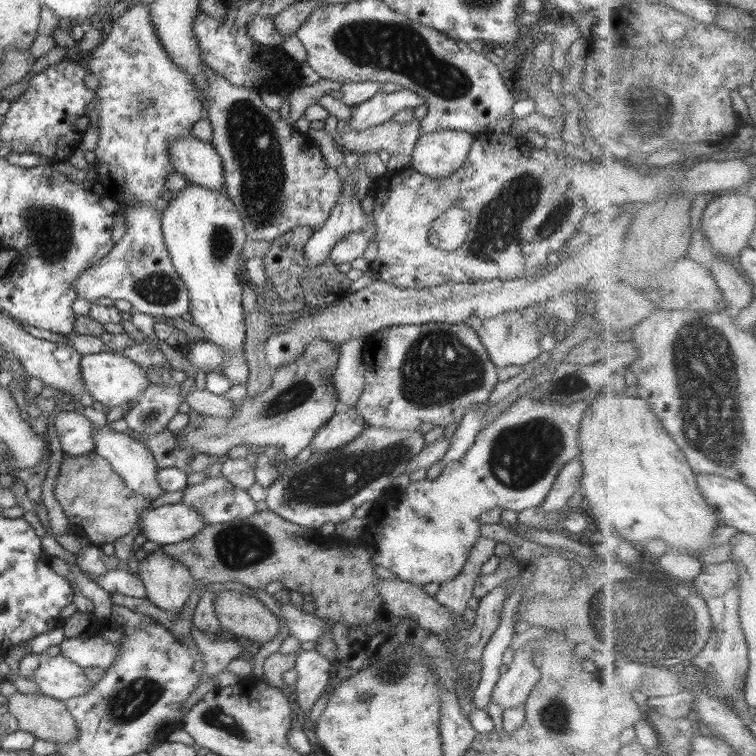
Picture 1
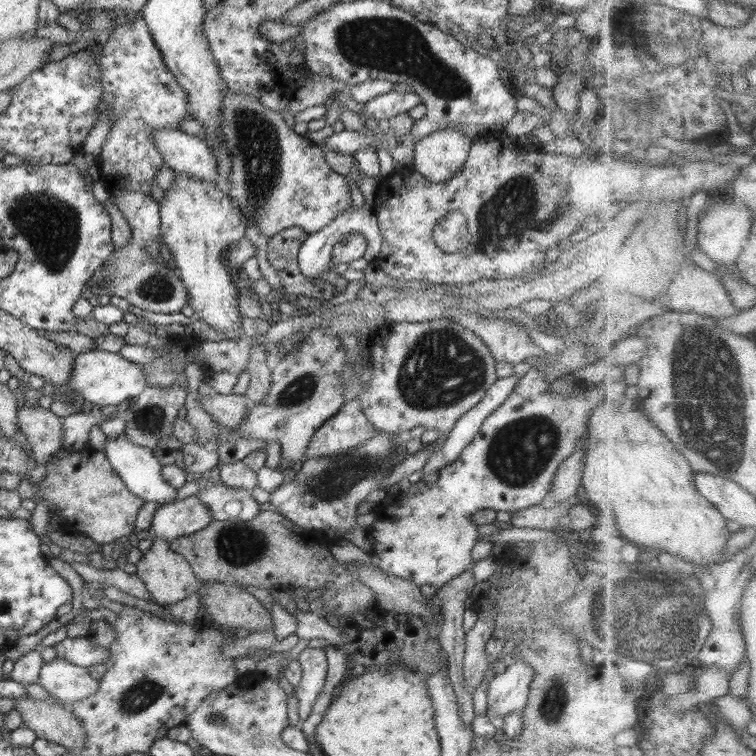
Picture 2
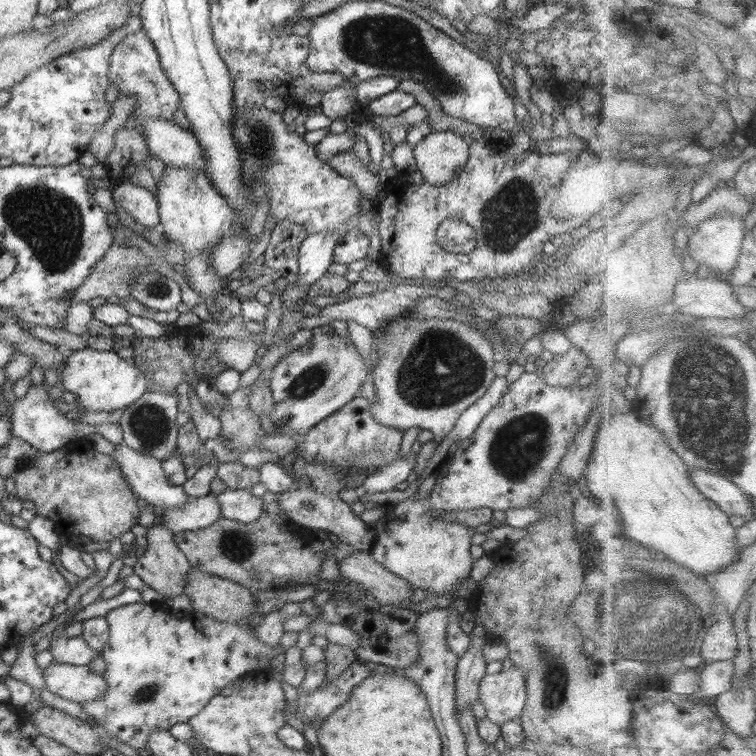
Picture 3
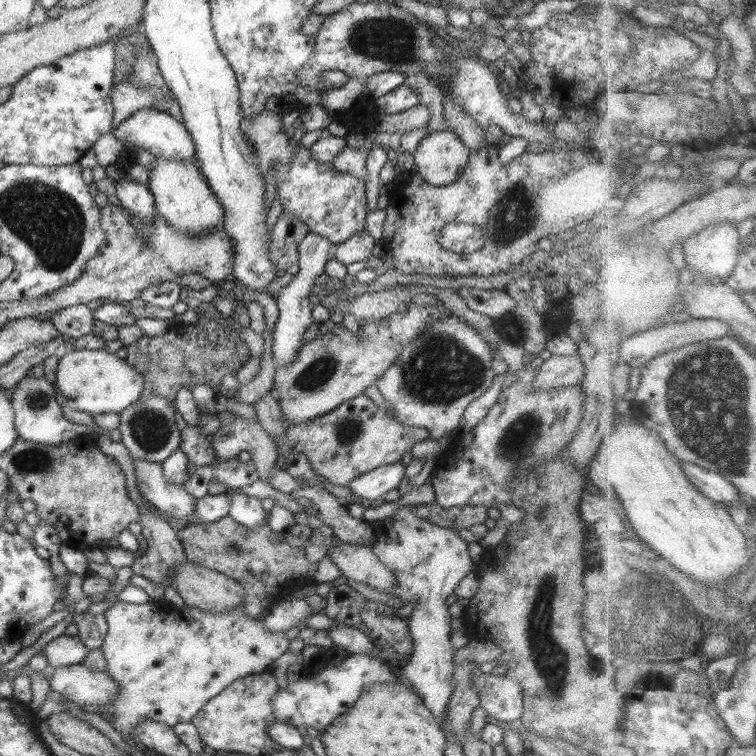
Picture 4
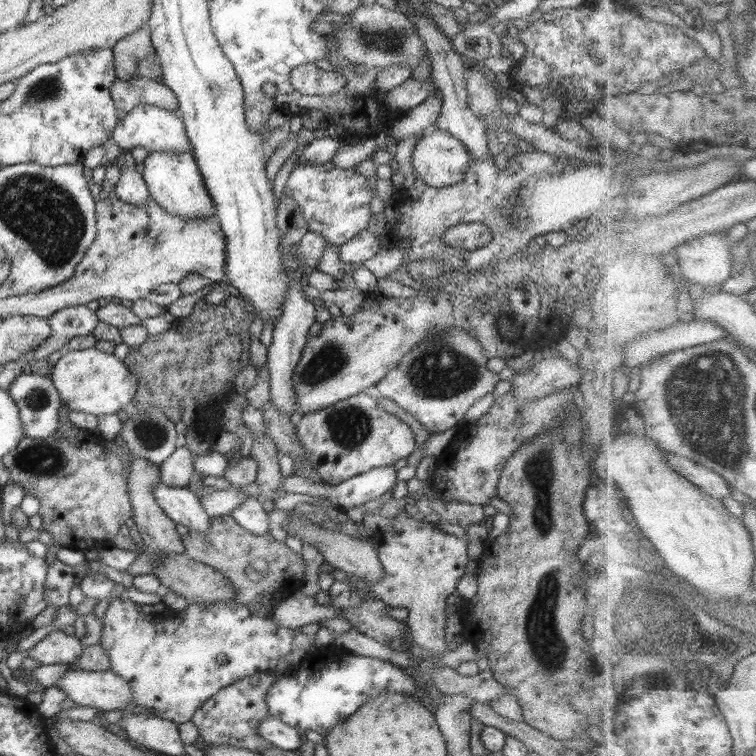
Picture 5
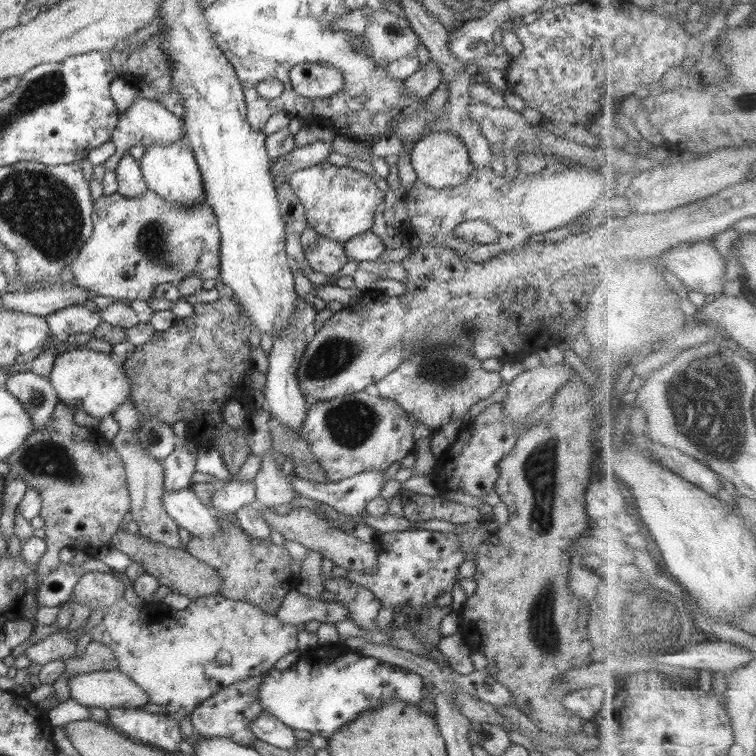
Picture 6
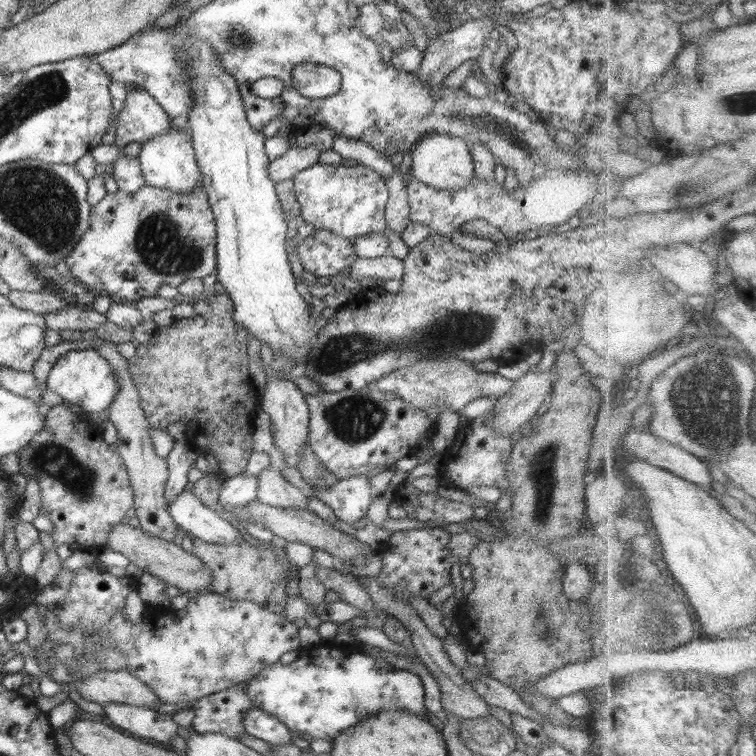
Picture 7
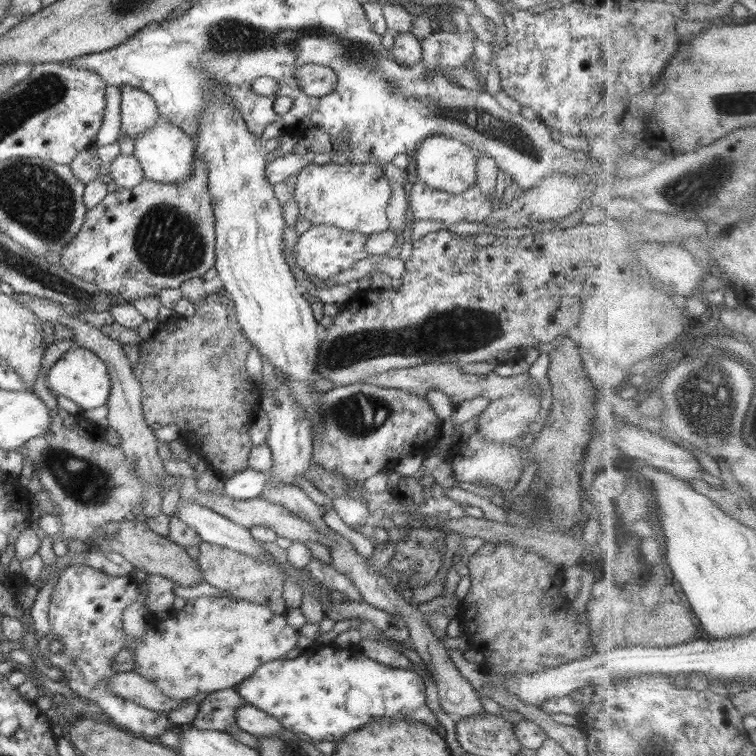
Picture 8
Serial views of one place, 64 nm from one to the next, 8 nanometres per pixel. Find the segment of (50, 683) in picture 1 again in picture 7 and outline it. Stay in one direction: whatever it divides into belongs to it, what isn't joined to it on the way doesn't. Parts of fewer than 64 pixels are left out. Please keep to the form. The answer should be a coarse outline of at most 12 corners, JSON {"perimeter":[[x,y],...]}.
{"perimeter":[[127,669],[100,670],[74,685],[85,700],[158,709]]}

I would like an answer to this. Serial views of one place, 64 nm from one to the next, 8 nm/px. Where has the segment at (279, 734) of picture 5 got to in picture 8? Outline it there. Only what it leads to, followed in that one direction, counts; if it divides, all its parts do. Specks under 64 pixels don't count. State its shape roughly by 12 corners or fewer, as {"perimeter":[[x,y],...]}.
{"perimeter":[[247,703],[236,724],[256,737],[284,730],[276,718]]}

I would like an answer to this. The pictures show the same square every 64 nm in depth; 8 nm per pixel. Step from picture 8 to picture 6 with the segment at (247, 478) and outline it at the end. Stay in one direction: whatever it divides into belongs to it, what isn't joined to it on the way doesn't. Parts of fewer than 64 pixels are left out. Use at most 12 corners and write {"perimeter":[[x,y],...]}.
{"perimeter":[[253,481],[219,483],[212,508],[240,513],[255,506]]}

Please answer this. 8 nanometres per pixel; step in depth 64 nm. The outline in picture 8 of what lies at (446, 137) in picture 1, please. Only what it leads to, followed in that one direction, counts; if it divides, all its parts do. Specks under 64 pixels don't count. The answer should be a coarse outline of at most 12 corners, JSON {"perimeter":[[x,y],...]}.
{"perimeter":[[430,136],[417,150],[419,182],[450,194],[477,183],[475,150]]}

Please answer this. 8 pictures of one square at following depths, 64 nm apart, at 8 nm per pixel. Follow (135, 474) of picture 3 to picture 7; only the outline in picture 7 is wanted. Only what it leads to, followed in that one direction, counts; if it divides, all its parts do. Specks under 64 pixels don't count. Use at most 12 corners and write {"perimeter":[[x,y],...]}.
{"perimeter":[[184,490],[168,504],[178,527],[212,544],[243,540],[238,527]]}

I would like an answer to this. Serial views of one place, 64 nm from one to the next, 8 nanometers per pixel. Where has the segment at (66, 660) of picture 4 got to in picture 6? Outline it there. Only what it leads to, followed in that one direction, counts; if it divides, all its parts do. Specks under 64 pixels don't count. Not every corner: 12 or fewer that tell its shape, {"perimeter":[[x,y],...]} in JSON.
{"perimeter":[[58,630],[29,645],[24,655],[39,665],[74,657],[78,644]]}

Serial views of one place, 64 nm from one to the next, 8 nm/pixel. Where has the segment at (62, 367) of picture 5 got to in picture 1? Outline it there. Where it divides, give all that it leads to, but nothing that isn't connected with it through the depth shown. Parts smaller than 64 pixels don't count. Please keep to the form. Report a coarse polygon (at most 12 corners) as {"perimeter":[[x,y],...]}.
{"perimeter":[[110,351],[81,355],[84,390],[108,410],[136,402],[146,369]]}

